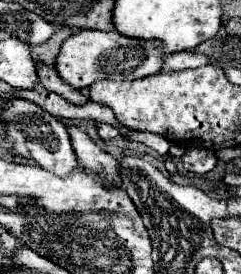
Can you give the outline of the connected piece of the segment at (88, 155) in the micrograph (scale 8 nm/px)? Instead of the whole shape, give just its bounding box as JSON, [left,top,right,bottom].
[67,125,119,183]

